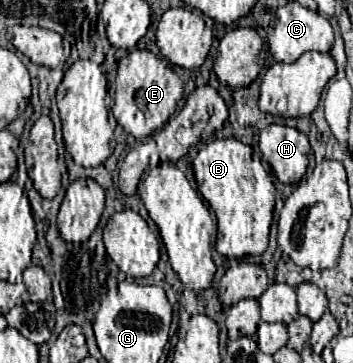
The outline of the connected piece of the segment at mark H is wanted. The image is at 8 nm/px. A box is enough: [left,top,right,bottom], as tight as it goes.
[260,123,308,183]

